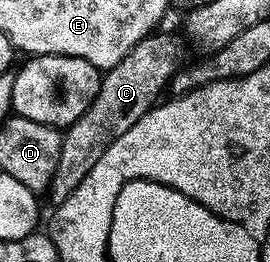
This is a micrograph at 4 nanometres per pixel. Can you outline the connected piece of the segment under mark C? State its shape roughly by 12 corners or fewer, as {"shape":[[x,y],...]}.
{"shape":[[155,30],[105,69],[65,129],[48,189],[62,204],[159,103],[187,41]]}

